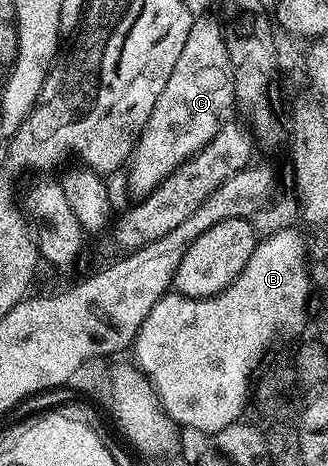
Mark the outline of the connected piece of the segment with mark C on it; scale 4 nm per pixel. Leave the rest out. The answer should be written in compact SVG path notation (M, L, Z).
M197 18L193 22L190 37L186 37L186 45L182 45L182 54L174 64L174 73L170 73L170 81L166 81L166 89L162 89L142 129L134 151L136 168L130 181L136 197L149 195L178 165L197 155L218 133L220 124L229 118L228 110L236 103L234 73L226 53L224 32L213 19Z

